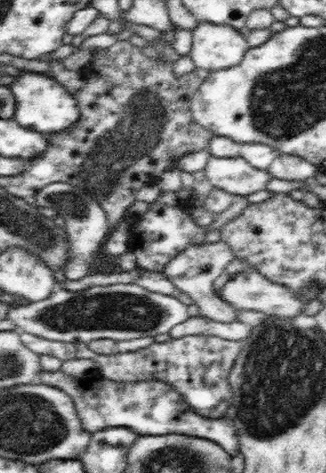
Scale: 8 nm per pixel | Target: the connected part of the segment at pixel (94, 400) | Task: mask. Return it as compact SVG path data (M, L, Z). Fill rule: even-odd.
M41 370L38 381L41 384L57 387L73 398L78 418L87 433L102 431L108 427L126 427L138 435L167 435L183 433L193 437L205 437L219 443L231 457L239 449L237 431L231 419L207 419L189 409L189 404L171 384L161 380L143 380L136 382L117 382L101 377L99 371L85 373L81 377L72 377L61 370Z

